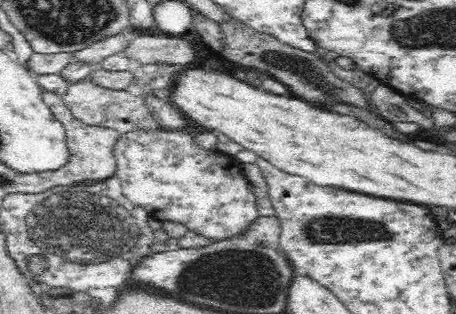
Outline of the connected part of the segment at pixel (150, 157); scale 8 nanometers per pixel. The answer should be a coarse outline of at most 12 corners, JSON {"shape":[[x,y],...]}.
{"shape":[[187,132],[114,147],[123,194],[218,241],[257,217],[239,166]]}

